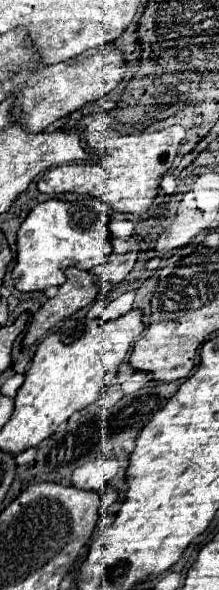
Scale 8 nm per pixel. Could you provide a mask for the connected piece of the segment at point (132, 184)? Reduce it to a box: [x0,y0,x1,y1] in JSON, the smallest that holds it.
[37,114,185,216]

